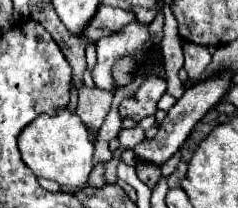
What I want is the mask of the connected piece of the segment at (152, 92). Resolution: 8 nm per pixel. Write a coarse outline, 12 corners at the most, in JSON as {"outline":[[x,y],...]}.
{"outline":[[150,76],[134,98],[120,104],[120,116],[140,122],[154,116],[166,80]]}

